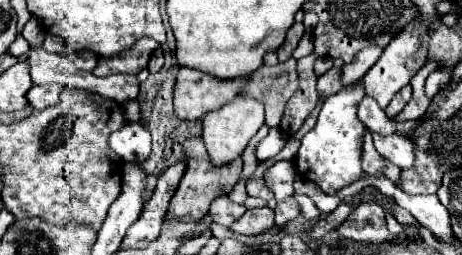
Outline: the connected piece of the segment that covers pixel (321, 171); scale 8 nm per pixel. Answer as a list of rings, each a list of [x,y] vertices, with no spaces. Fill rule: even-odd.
[[[361,84],[347,86],[337,94],[329,96],[319,112],[317,124],[311,132],[301,138],[301,148],[295,156],[295,168],[301,178],[317,184],[325,194],[335,194],[343,186],[361,178],[361,144],[365,126],[357,118],[357,104],[365,94]]]

